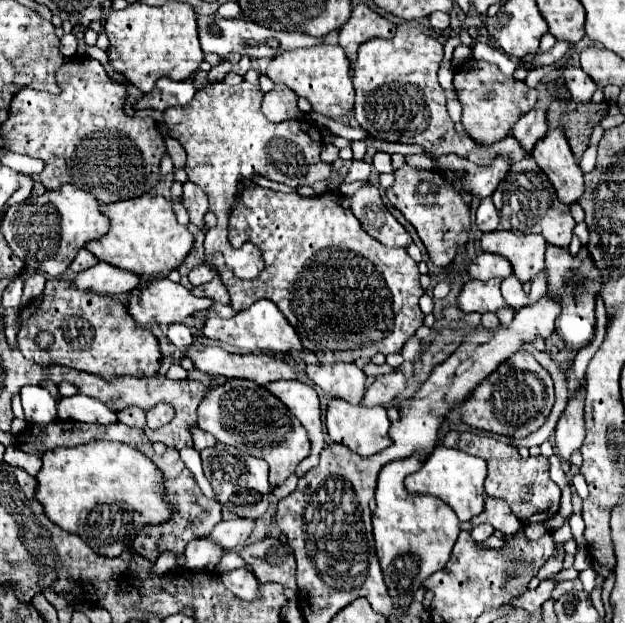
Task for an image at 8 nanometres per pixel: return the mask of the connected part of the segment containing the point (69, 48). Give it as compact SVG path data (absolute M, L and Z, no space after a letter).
M68 33L68 35L64 35L60 41L62 41L62 43L60 43L62 55L68 57L68 59L74 57L74 55L76 55L76 45L78 45L78 43L76 43L76 37L74 37L72 33Z

